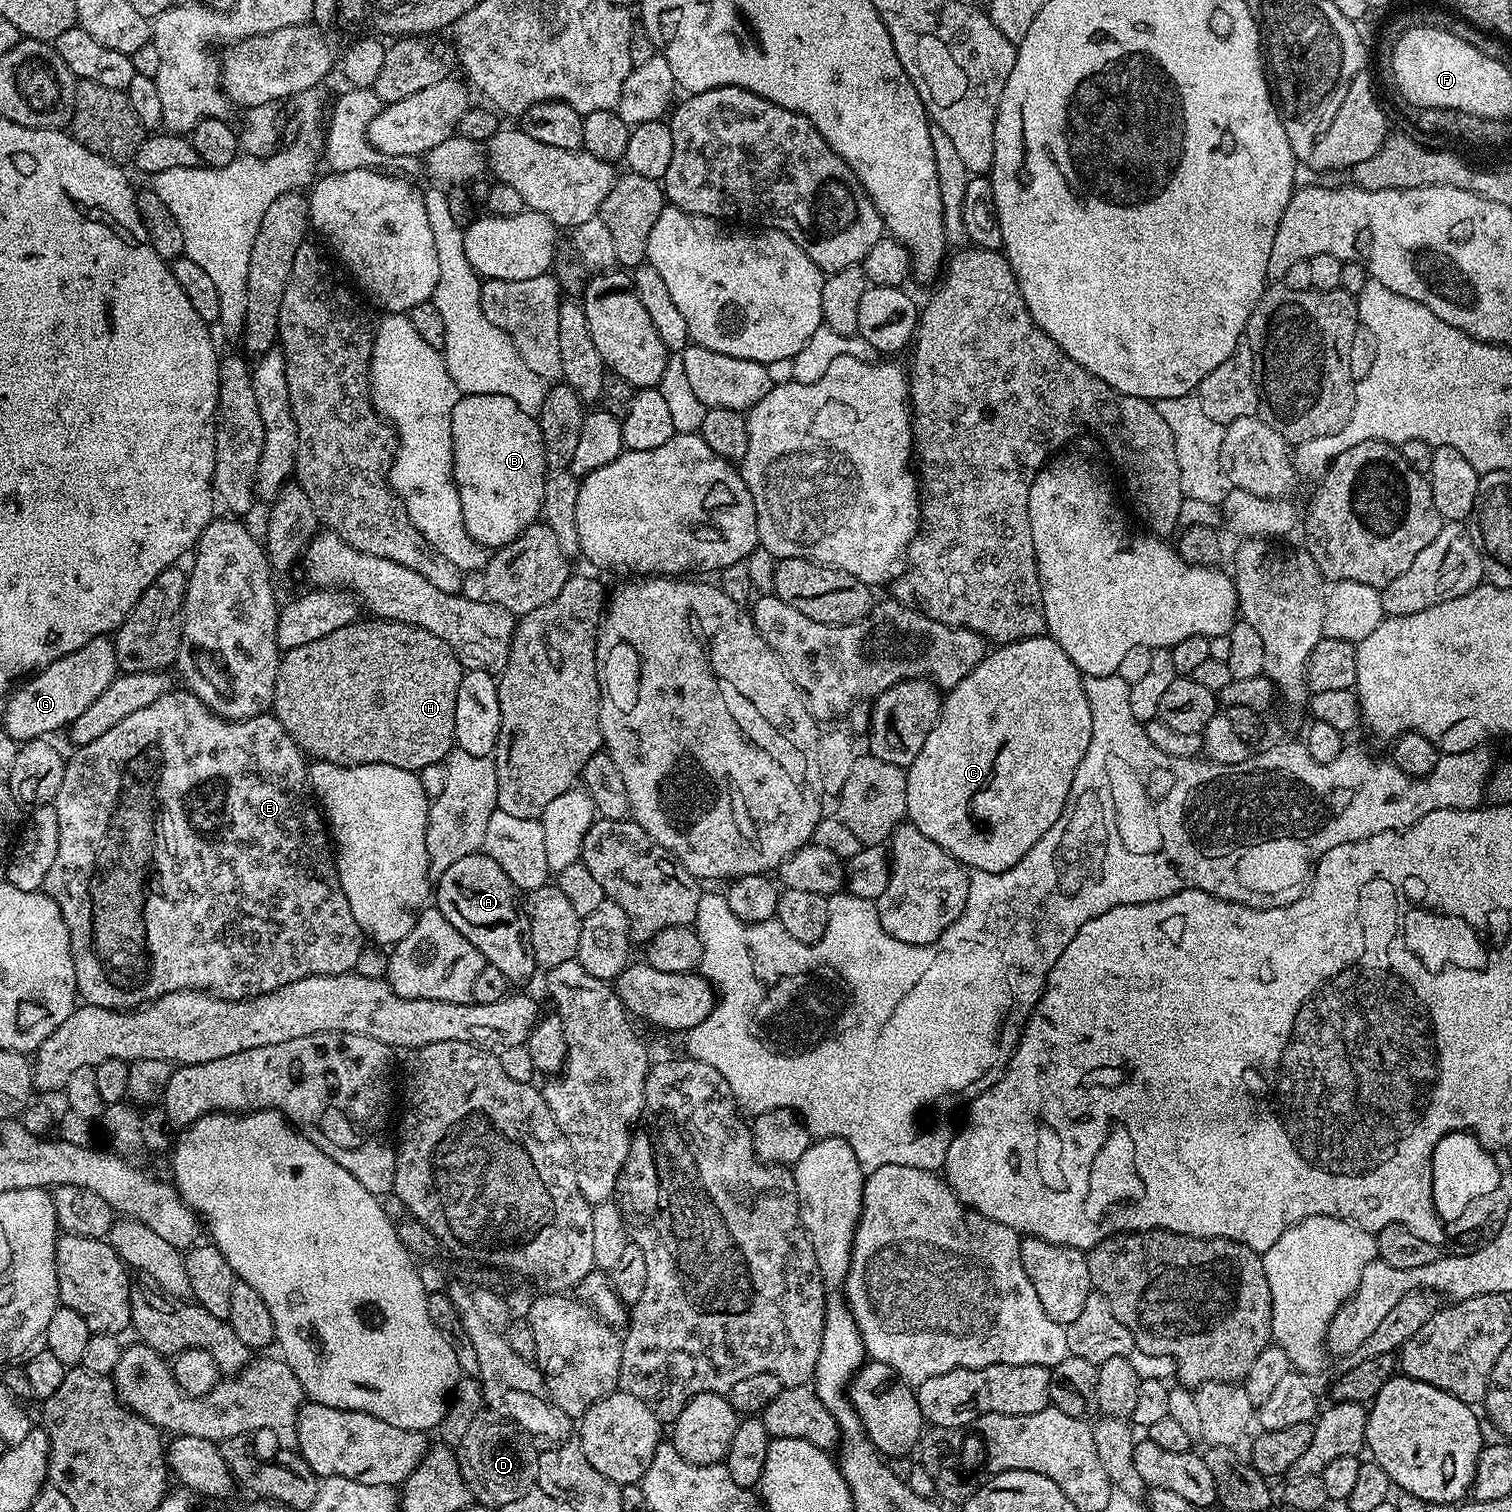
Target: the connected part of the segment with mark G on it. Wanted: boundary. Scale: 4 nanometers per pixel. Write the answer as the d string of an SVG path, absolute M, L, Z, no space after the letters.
M108 636L94 638L86 642L86 646L74 650L74 654L66 654L66 658L25 679L3 701L2 731L18 742L51 737L51 732L56 732L59 728L60 731L67 729L74 718L86 711L94 703L94 698L98 698L98 694L102 694L102 690L106 690L106 686L110 686L117 675L113 641Z

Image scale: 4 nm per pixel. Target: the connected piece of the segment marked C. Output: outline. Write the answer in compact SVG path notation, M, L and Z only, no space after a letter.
M1041 634L1034 638L1019 640L1013 644L1001 644L993 647L984 655L982 662L958 682L958 686L947 689L940 705L940 718L937 720L934 730L926 738L926 746L918 750L918 758L907 768L906 778L906 806L908 807L907 819L930 842L938 842L942 850L946 850L949 856L960 861L961 864L977 872L1005 872L1010 870L1021 858L1058 822L1062 810L1068 801L1068 795L1074 782L1074 774L1078 770L1078 762L1086 754L1086 746L1090 746L1090 702L1086 702L1086 690L1084 689L1084 676L1070 662L1066 650L1058 646L1058 642L1047 634Z

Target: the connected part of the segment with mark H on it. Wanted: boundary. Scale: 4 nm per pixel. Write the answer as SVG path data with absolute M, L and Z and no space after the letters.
M367 619L342 626L342 630L326 634L326 638L318 638L318 642L306 642L306 646L294 646L294 650L284 652L271 711L301 753L313 761L325 760L347 768L385 764L423 773L423 768L439 760L441 763L453 751L455 702L466 669L453 648L424 628L393 620Z

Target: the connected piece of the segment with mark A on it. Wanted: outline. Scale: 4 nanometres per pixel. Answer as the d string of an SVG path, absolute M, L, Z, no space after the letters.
M483 851L458 858L458 862L435 881L434 906L454 930L474 942L487 963L498 966L498 970L506 974L509 985L524 984L532 975L537 975L528 914L522 907L521 893L494 858L485 856Z

